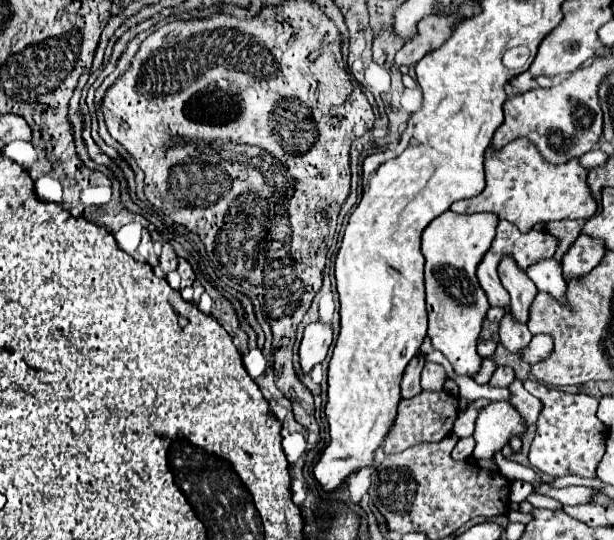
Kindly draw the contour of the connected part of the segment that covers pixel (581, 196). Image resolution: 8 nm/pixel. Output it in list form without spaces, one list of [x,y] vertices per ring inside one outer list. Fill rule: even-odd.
[[[517,138],[499,150],[493,146],[487,148],[485,190],[475,198],[453,202],[449,210],[457,214],[493,212],[499,220],[513,222],[521,232],[529,232],[535,224],[557,220],[559,216],[591,218],[597,212],[597,200],[591,196],[587,174],[589,170],[579,164],[579,158],[563,164],[551,164],[541,158],[537,146],[533,146],[527,138]]]

